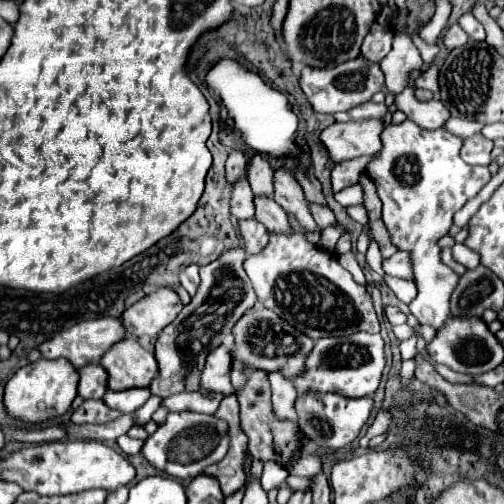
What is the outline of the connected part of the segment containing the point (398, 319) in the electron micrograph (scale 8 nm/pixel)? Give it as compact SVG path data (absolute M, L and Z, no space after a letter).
M386 305L386 307L384 307L384 313L386 313L386 317L388 317L388 321L390 321L392 325L402 325L402 323L406 323L406 315L404 315L398 307L394 307L394 305Z

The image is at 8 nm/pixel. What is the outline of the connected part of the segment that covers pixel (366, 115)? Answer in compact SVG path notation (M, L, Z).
M368 101L368 103L360 105L360 107L356 107L356 109L350 109L348 113L336 113L334 117L336 117L336 121L346 121L346 119L382 119L386 115L386 111L388 109L386 109L384 103L376 105L376 103Z

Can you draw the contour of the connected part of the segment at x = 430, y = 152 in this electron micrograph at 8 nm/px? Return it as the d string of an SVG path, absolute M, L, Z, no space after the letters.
M402 121L400 125L388 125L382 131L382 151L380 155L366 165L368 177L374 181L378 197L382 201L382 221L392 237L392 243L402 249L410 251L412 263L414 263L414 281L418 287L416 299L410 303L410 313L418 319L420 325L430 325L436 331L444 325L448 319L448 297L452 295L452 289L456 287L456 281L460 279L450 267L442 265L440 261L440 247L436 241L448 233L452 225L452 215L490 181L488 167L470 167L460 159L460 147L462 139L448 133L446 129L434 129L426 131L418 127L412 121Z

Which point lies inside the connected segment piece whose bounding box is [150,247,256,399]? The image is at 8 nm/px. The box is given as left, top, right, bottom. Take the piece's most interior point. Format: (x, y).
(182, 348)

